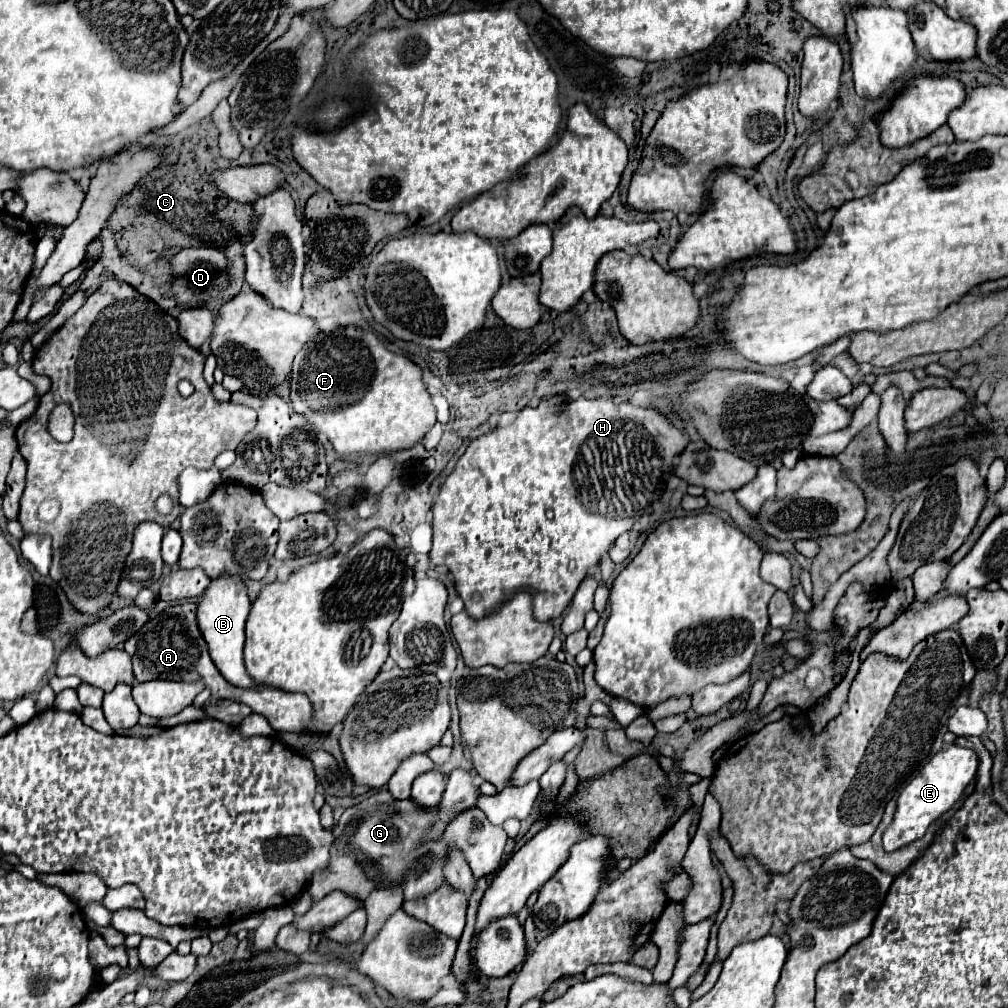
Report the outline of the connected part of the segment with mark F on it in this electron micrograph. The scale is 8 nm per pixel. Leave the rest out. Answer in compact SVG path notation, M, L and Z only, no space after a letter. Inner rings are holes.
M359 327L337 329L317 341L309 341L295 355L291 369L291 405L305 415L319 433L325 433L339 455L393 453L413 447L437 423L435 407L421 377L421 367L403 355L395 355L371 331Z

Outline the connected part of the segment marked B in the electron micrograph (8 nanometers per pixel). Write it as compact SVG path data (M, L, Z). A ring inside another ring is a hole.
M225 573L211 581L205 595L201 595L201 599L197 603L197 625L199 625L199 631L201 631L203 639L207 641L209 655L211 655L213 663L217 665L217 669L223 673L223 677L231 685L237 685L237 687L243 687L243 689L249 689L249 687L257 685L247 675L245 663L243 663L245 621L247 621L247 615L249 615L249 607L251 607L251 601L247 597L245 583L241 579L225 575Z

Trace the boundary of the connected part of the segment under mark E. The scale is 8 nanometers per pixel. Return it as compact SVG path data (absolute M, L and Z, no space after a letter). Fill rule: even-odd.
M949 745L949 747L941 749L939 753L935 753L923 765L923 769L909 781L909 785L901 791L901 795L897 799L895 817L883 833L883 849L897 851L899 847L921 839L925 835L927 827L957 803L957 799L961 797L965 787L973 781L977 767L979 767L979 761L977 761L977 755L973 749Z

